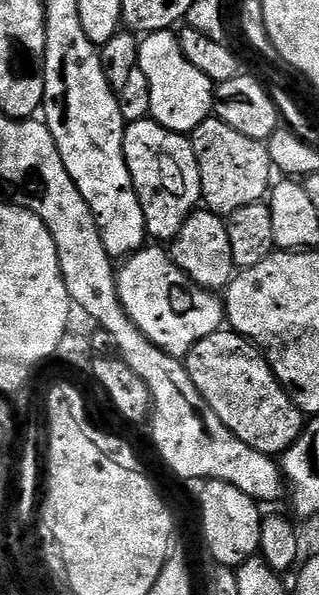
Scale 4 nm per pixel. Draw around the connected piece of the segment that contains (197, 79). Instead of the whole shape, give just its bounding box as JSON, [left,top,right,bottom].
[139,32,215,135]

